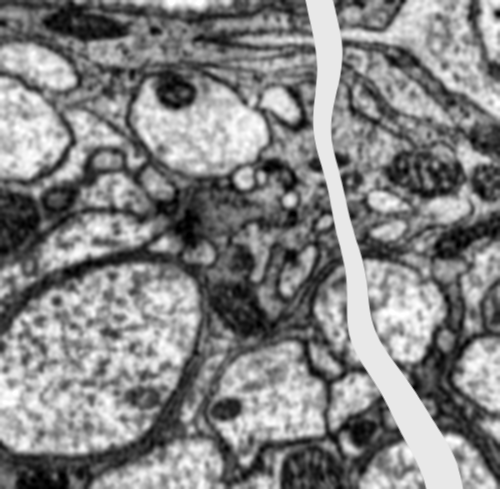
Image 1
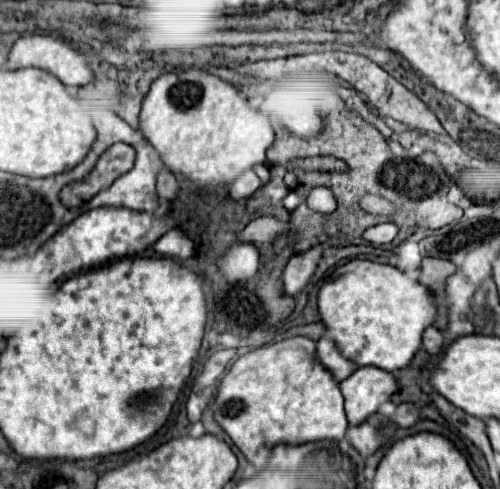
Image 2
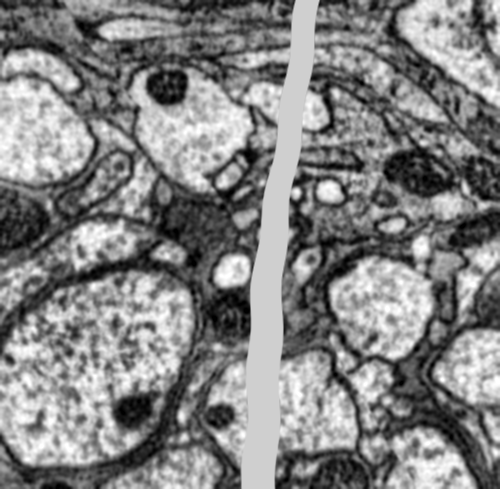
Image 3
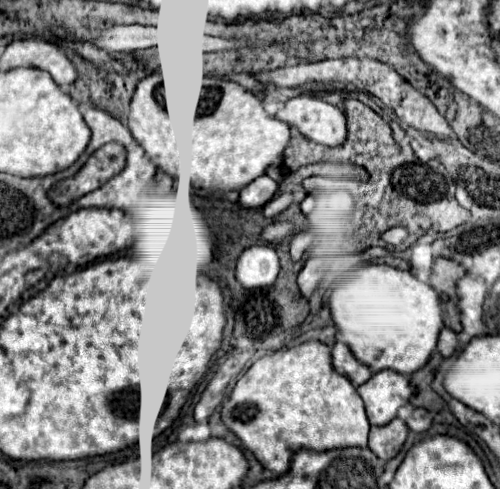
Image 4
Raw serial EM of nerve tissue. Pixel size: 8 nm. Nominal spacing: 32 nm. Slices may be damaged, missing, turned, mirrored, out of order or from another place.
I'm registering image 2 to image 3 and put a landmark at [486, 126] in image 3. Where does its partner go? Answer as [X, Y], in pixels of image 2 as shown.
[476, 133]

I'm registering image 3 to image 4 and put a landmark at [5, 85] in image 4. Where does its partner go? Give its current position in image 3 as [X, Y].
[6, 94]

